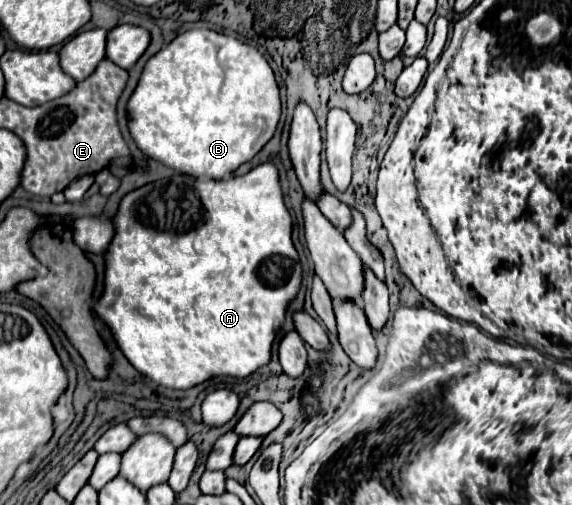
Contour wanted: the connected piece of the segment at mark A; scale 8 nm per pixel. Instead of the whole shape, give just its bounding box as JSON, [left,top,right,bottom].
[96,162,304,390]

